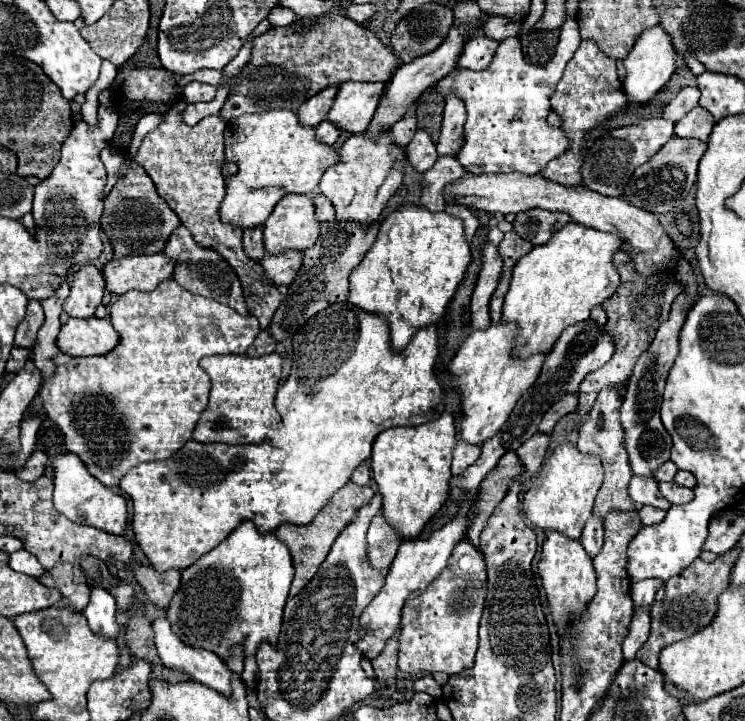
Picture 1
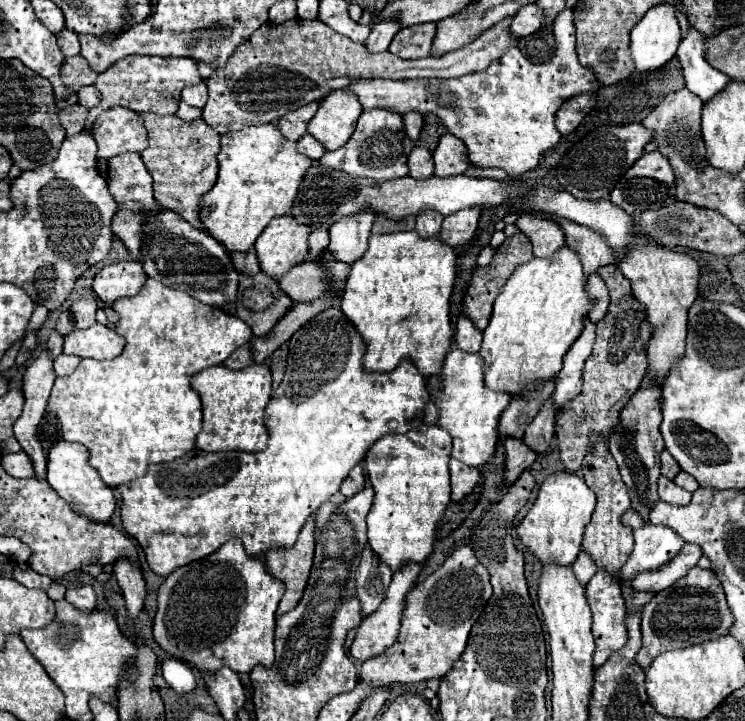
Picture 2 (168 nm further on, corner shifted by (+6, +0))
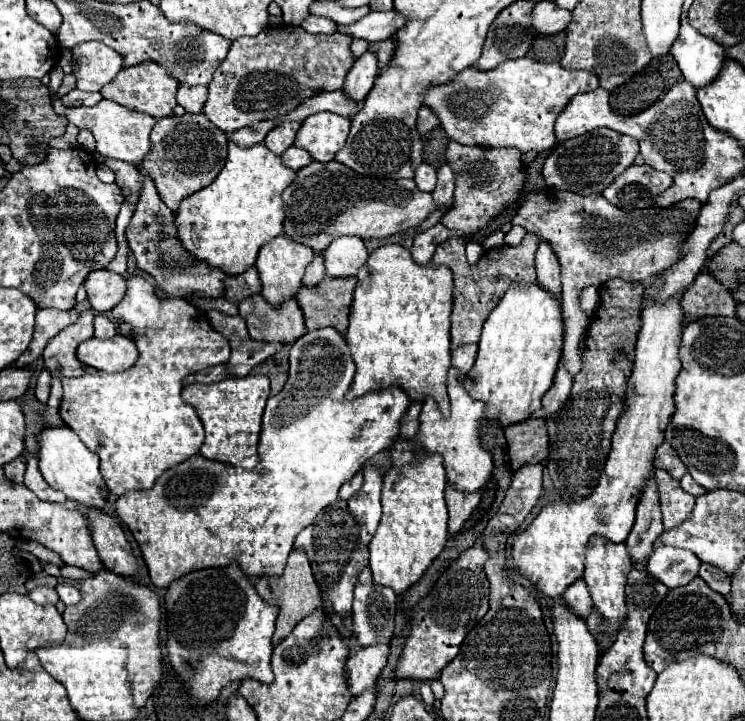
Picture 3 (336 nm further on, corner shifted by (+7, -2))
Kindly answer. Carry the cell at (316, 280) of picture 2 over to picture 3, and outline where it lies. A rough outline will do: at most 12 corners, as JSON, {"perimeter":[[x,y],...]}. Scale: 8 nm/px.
{"perimeter":[[323,278],[293,296],[307,330],[345,336],[357,278]]}

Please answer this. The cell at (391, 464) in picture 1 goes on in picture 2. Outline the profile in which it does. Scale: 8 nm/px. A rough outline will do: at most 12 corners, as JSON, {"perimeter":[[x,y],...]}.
{"perimeter":[[450,434],[376,440],[368,542],[426,560],[450,502]]}

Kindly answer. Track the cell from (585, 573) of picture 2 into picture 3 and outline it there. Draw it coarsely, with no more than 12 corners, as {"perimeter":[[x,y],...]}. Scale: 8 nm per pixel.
{"perimeter":[[571,584],[565,594],[565,606],[579,618],[591,614],[593,602],[587,584]]}

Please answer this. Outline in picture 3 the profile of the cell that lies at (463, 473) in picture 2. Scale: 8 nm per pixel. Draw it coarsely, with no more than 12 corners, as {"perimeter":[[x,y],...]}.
{"perimeter":[[445,490],[449,534],[457,536],[479,504],[479,494]]}

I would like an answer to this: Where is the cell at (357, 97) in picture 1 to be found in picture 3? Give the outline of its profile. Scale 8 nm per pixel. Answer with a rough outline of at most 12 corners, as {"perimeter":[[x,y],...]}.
{"perimeter":[[309,116],[295,146],[329,162],[345,146],[349,118]]}

